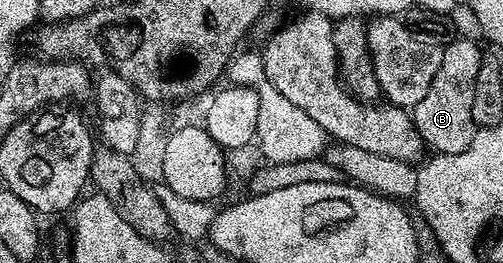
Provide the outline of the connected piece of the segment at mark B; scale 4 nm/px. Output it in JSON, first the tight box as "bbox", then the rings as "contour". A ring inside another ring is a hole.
{"bbox":[413,36,484,154],"contour":[[[466,36],[444,45],[441,68],[437,70],[437,76],[433,77],[425,98],[413,109],[415,130],[430,149],[432,146],[435,154],[465,152],[473,140],[477,129],[473,120],[473,88],[484,55],[483,50],[479,51],[478,44],[470,42]]]}

